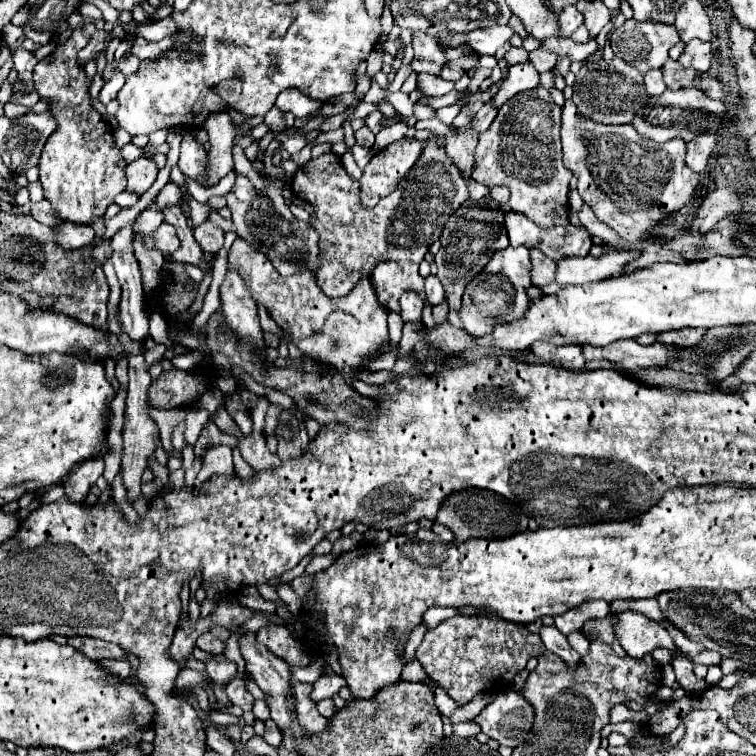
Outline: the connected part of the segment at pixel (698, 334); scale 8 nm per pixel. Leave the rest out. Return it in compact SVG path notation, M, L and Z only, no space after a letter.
M696 328L692 332L668 332L668 334L658 334L658 342L660 344L666 344L666 346L692 346L692 344L698 344L702 340L706 330L702 328Z

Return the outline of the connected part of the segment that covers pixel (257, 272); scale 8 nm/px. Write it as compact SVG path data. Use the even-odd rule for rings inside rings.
M236 238L228 266L236 268L248 290L256 290L256 300L262 302L276 324L292 338L292 342L302 350L302 354L312 356L340 373L357 373L363 370L364 360L372 358L378 346L388 344L388 312L378 304L376 292L368 278L361 279L346 298L328 298L316 284L312 272L296 272L294 276L282 278L276 268L258 252L250 248L242 238Z

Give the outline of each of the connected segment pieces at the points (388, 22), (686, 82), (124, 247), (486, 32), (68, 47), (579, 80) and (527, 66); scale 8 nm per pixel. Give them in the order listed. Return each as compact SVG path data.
M385 7L382 14L382 32L374 47L374 50L382 50L383 44L386 42L389 32L391 31L393 25L392 14L388 7Z
M668 60L668 62L662 66L662 72L664 72L664 84L666 84L670 90L680 90L680 88L692 86L694 74L696 74L694 70L682 68L676 60Z
M124 226L116 232L112 242L112 264L116 268L116 276L122 286L120 298L120 318L124 332L138 342L148 338L148 314L144 312L144 290L142 290L142 276L138 268L138 260L132 248L132 226Z
M492 26L492 28L482 28L474 30L468 34L452 34L448 38L438 38L440 48L456 48L460 44L468 44L474 48L478 54L496 54L500 46L504 46L514 30L510 26Z
M74 30L66 42L58 44L50 56L36 64L34 84L40 98L50 100L50 112L58 122L58 128L46 142L38 162L38 180L42 184L44 198L52 204L52 212L64 222L92 226L96 218L104 216L114 196L124 192L126 160L122 160L120 150L114 146L112 130L90 106L88 78L86 72L76 64L76 54L86 44L88 38L84 38L82 30Z
M616 56L610 62L596 60L582 66L580 72L576 74L572 88L574 88L572 102L578 106L578 112L582 112L586 118L604 124L628 124L630 118L634 116L634 110L638 110L648 98L642 74L630 64L620 62L620 58Z
M532 62L514 64L508 68L508 74L498 90L498 94L492 98L494 106L500 108L508 98L516 96L522 90L532 90L538 86L538 70L532 66Z

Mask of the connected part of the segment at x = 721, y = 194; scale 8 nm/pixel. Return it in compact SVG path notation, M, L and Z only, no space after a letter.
M726 188L714 190L706 194L706 198L700 202L696 216L686 224L686 232L690 234L706 234L722 216L730 212L742 212L742 206L738 202L738 194Z

